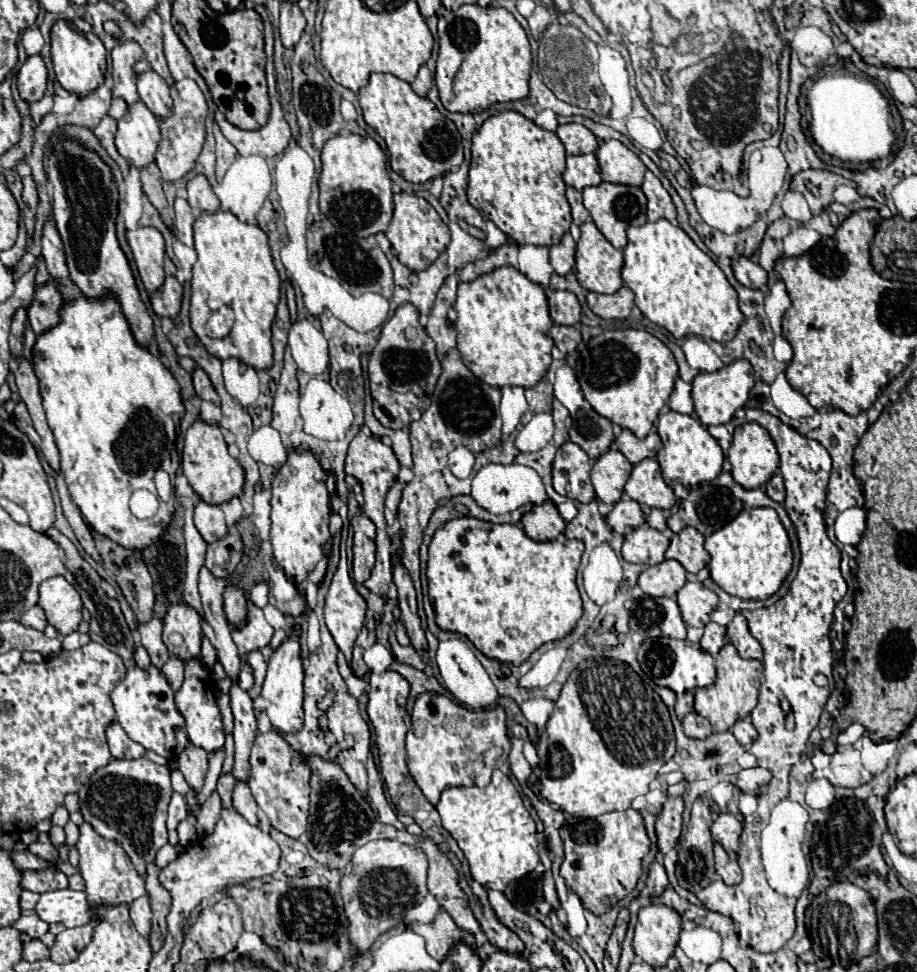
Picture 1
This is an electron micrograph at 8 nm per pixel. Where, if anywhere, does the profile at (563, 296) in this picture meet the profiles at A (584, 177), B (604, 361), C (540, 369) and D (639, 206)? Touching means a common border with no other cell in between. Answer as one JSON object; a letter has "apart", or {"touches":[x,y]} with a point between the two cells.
{"A":"apart","B":"apart","C":{"touches":[548,308]},"D":"apart"}

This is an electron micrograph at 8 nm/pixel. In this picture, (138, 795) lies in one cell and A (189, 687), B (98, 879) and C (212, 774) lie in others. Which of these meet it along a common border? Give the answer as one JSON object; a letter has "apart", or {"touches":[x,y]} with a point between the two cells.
{"A":"apart","B":{"touches":[119,845]},"C":"apart"}

